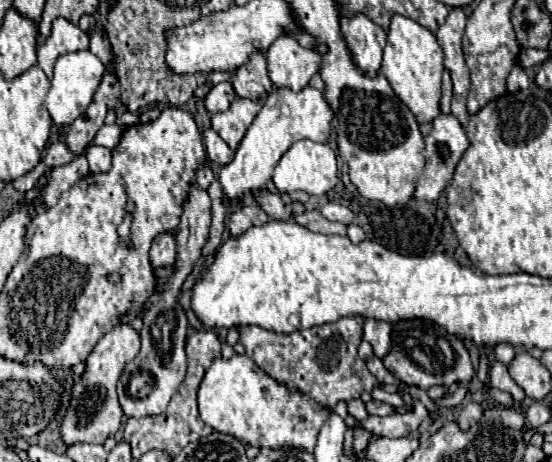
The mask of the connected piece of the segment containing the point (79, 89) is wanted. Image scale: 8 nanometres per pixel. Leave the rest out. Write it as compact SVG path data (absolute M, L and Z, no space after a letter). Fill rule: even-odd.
M90 50L70 52L70 54L64 54L64 56L60 56L56 60L52 86L50 86L48 94L46 94L44 106L46 106L46 110L52 116L52 120L58 126L72 124L86 110L86 106L90 104L90 100L92 100L92 96L94 96L94 92L96 92L96 88L98 88L98 84L102 80L104 70L106 70L106 66Z

